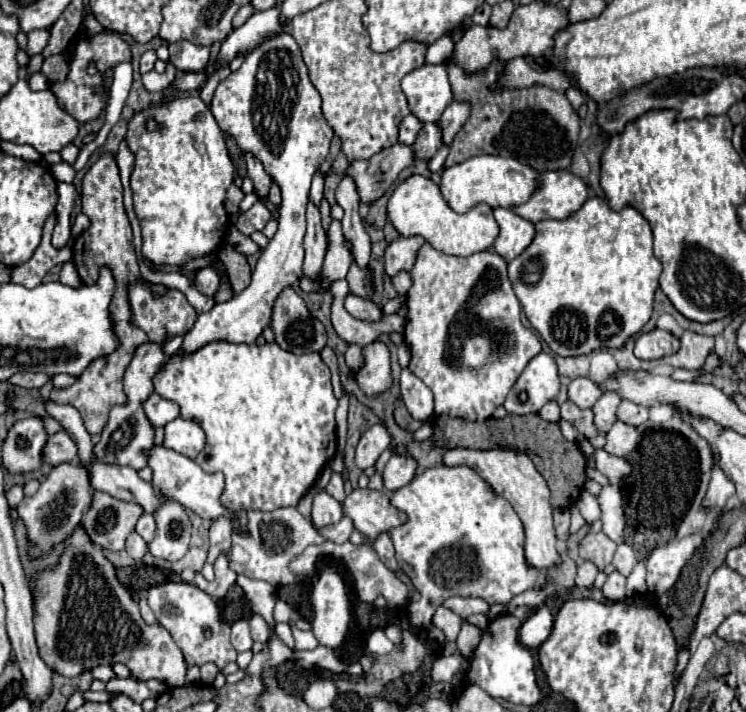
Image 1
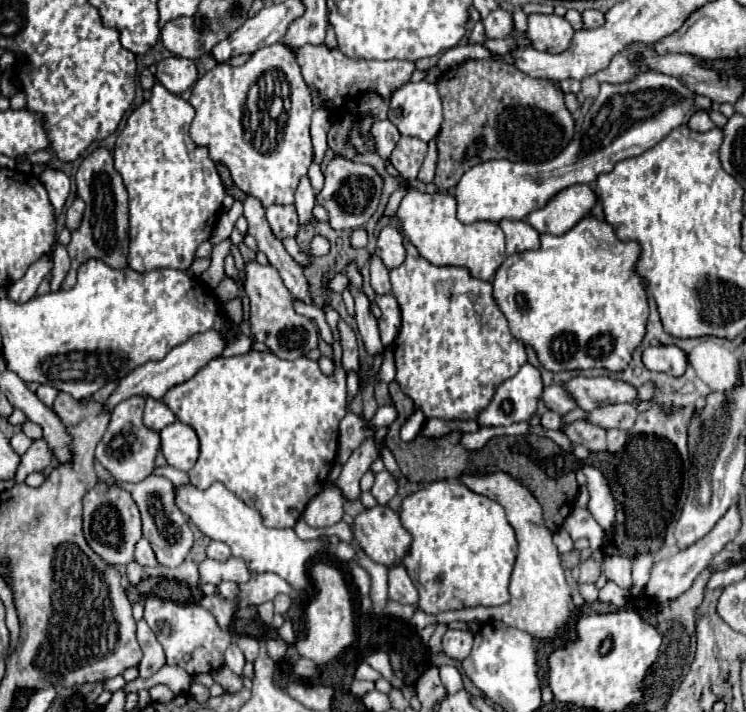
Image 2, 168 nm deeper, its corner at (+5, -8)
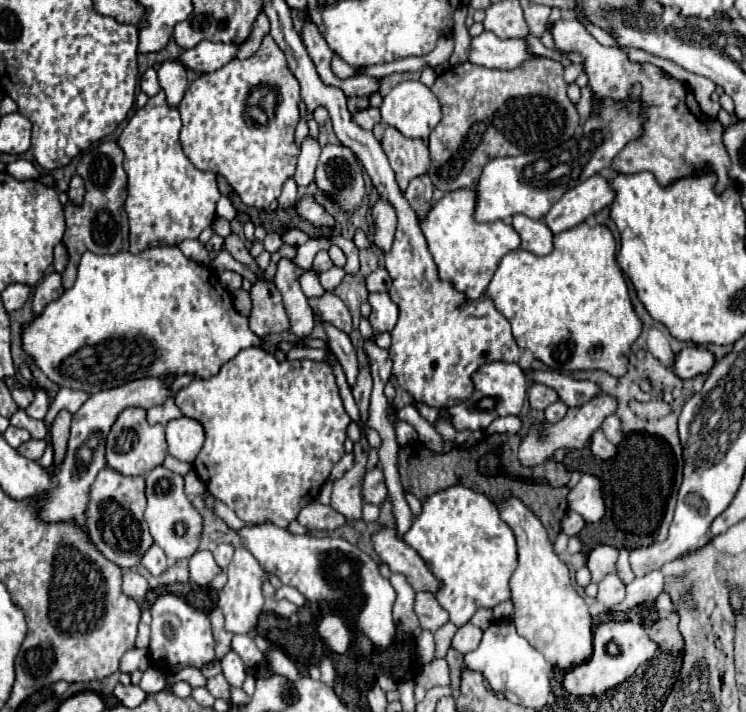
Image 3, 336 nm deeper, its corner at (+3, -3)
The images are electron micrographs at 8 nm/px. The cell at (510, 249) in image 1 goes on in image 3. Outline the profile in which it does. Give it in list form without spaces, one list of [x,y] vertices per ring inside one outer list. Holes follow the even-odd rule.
[[[515,215],[511,225],[521,235],[521,249],[535,255],[549,255],[553,251],[553,233],[545,221],[535,221],[525,215]]]

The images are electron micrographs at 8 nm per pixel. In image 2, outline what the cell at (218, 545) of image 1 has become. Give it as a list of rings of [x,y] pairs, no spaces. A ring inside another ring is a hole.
[[[211,542],[207,546],[207,558],[211,560],[227,560],[231,556],[231,550],[221,542]]]

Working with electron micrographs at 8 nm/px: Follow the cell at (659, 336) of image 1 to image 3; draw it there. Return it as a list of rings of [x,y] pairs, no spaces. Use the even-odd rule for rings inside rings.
[[[687,347],[675,355],[673,371],[681,379],[693,379],[701,373],[707,373],[715,365],[715,355],[705,347]]]

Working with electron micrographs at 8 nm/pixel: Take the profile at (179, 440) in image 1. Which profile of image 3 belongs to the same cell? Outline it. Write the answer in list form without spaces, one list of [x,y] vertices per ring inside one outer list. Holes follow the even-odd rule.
[[[191,417],[173,419],[165,427],[165,439],[169,445],[169,453],[181,461],[193,463],[197,453],[203,447],[205,431],[203,425]]]

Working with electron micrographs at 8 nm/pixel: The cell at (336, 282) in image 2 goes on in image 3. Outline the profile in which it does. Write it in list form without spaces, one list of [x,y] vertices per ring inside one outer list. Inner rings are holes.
[[[379,265],[369,277],[367,277],[367,289],[371,293],[385,293],[391,287],[391,277],[383,265]]]

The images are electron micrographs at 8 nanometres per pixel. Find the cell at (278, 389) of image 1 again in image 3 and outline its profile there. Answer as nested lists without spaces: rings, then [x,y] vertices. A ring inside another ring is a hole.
[[[241,349],[237,353],[237,357],[233,357],[231,361],[227,361],[219,375],[211,377],[211,379],[195,379],[191,381],[189,387],[181,389],[177,395],[175,395],[175,403],[177,407],[183,411],[185,417],[191,417],[191,419],[197,419],[203,427],[205,427],[205,445],[201,449],[201,453],[197,455],[197,459],[193,461],[195,465],[195,473],[201,477],[201,481],[207,485],[209,493],[217,499],[221,499],[229,509],[233,509],[237,513],[239,519],[243,521],[249,521],[249,523],[273,523],[277,527],[287,527],[295,517],[297,513],[309,505],[311,501],[317,499],[319,495],[319,489],[323,487],[323,483],[329,479],[329,473],[333,469],[333,465],[343,457],[345,449],[343,449],[343,443],[347,439],[347,427],[351,423],[349,415],[345,413],[343,409],[343,401],[341,401],[341,395],[339,395],[339,389],[337,389],[337,383],[335,383],[335,377],[333,377],[333,371],[329,367],[329,363],[325,361],[311,361],[311,359],[299,359],[299,361],[283,361],[279,363],[273,355],[261,351],[261,349]]]

